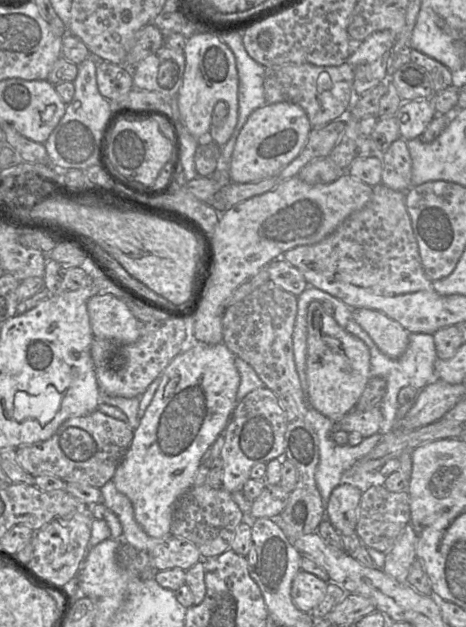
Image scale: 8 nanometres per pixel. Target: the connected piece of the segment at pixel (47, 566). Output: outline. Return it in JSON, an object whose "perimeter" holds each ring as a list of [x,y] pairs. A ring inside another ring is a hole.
{"perimeter":[[[75,515],[71,519],[55,519],[34,533],[31,540],[33,554],[29,563],[25,563],[29,570],[44,582],[60,587],[75,577],[80,564],[89,550],[91,537],[91,516]]]}

